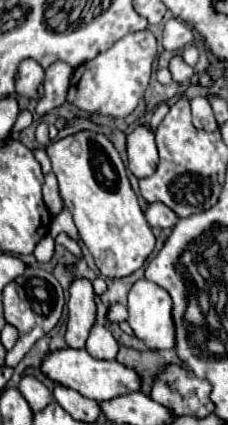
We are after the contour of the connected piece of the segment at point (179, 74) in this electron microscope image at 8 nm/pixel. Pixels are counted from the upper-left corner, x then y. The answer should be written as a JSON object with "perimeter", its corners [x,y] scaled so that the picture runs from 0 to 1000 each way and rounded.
{"perimeter":[[[763,134],[763,139],[746,144],[746,167],[754,167],[763,191],[781,191],[781,195],[798,195],[798,191],[833,191],[833,186],[851,181],[842,158],[816,153],[816,148],[798,148],[789,134]]]}

